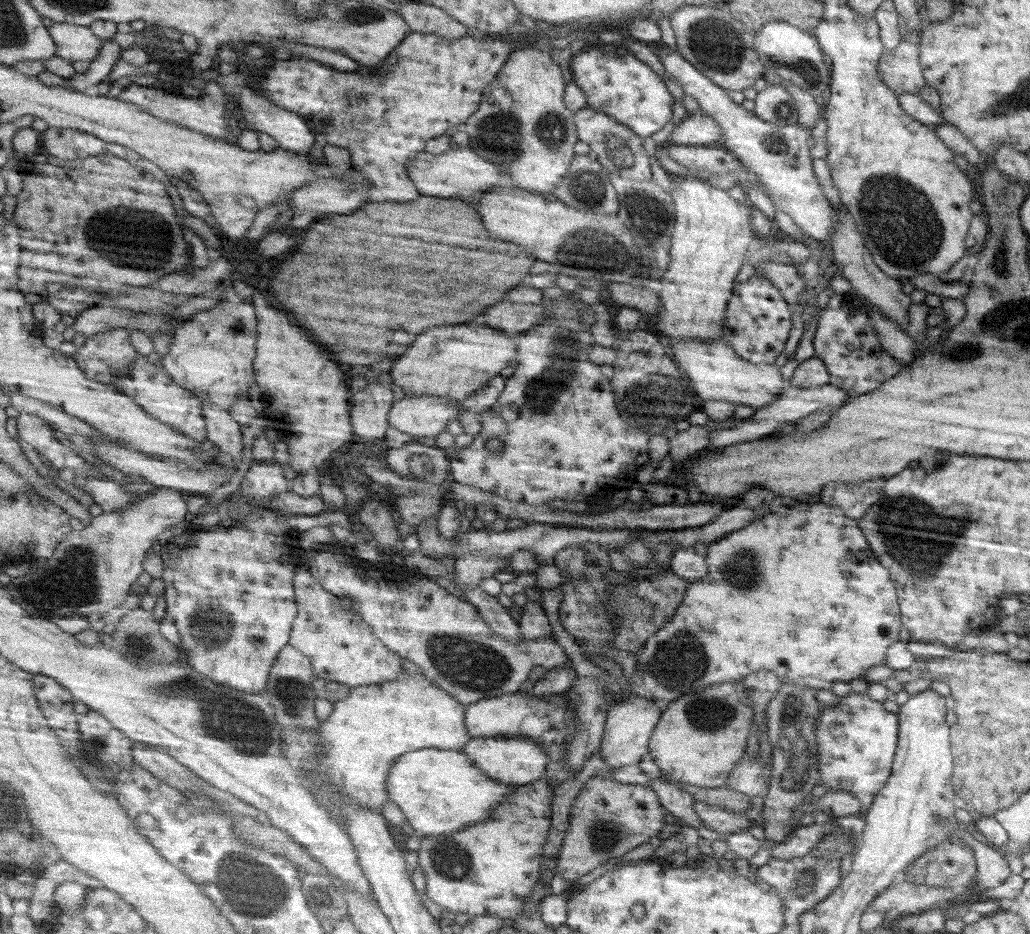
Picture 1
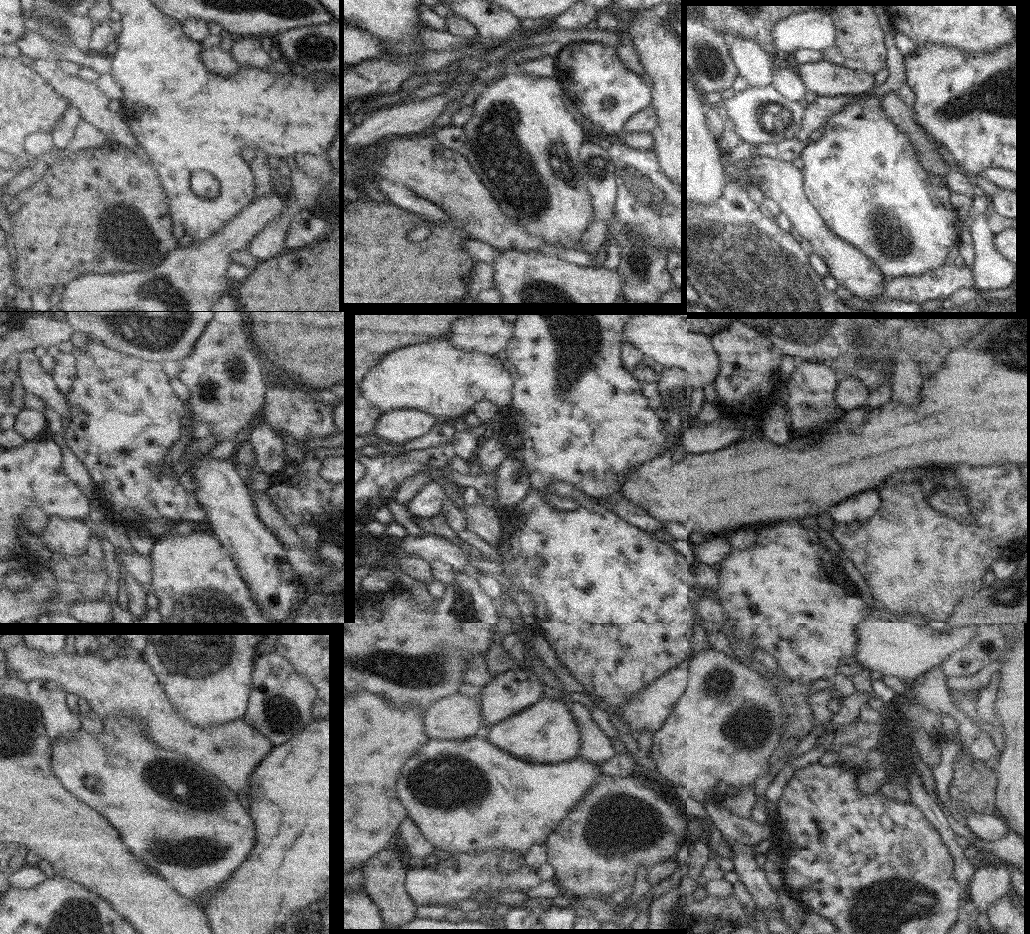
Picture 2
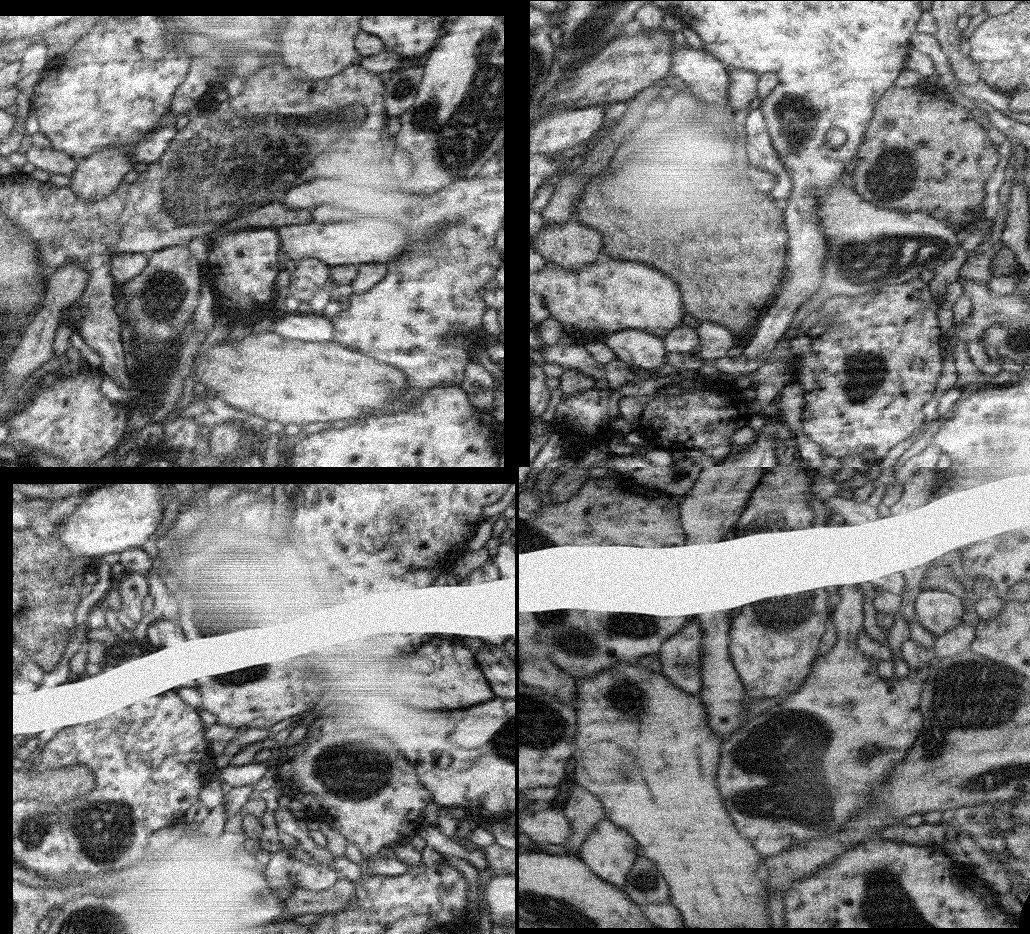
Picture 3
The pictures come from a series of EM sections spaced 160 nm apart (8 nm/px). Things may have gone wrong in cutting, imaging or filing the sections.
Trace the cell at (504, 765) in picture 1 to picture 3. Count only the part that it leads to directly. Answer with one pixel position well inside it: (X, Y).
(440, 676)

